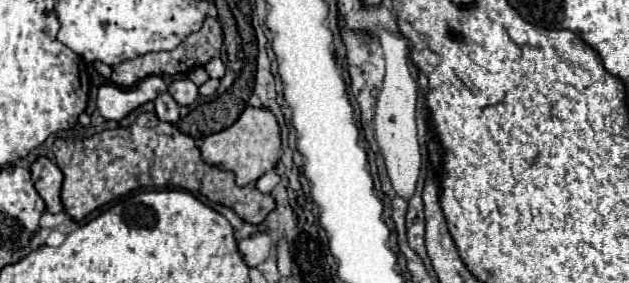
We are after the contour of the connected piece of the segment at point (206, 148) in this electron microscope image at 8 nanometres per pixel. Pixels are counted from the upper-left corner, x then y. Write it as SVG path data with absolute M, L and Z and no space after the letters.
M246 107L238 121L214 135L205 137L199 147L202 159L208 165L232 171L236 175L236 185L256 183L266 171L270 171L280 159L280 129L274 115L268 109Z

